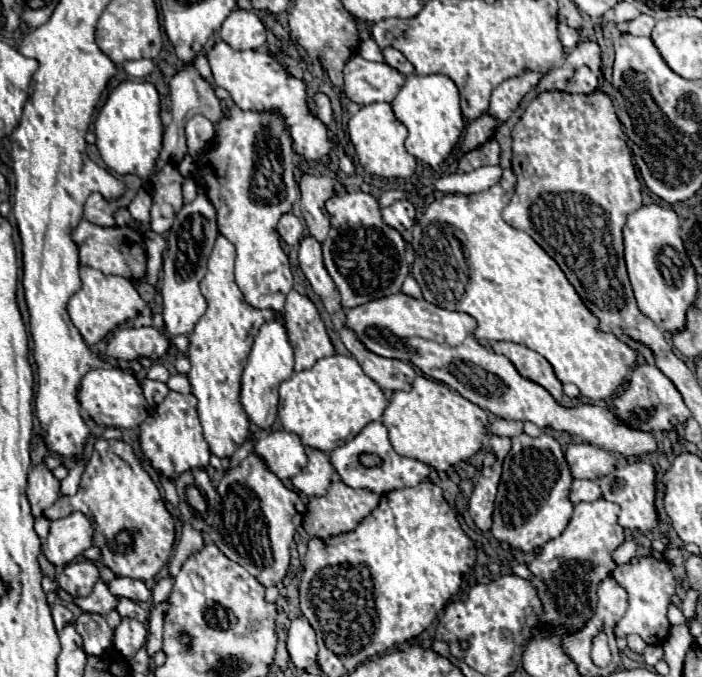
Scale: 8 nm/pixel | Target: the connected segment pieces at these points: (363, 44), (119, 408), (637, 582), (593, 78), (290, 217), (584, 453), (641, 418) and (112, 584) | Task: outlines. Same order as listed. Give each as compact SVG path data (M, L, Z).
M372 39L360 41L360 45L358 45L358 49L356 49L356 55L364 57L366 61L384 61L382 51L378 49L378 45L376 45Z
M120 367L114 369L92 369L82 377L78 389L78 401L88 415L104 427L118 427L118 429L132 429L138 427L150 413L150 405L146 403L138 381L124 373Z
M654 557L636 559L632 563L618 565L618 569L614 571L614 579L628 593L628 609L624 617L616 623L616 637L626 637L630 633L636 633L648 645L662 645L670 631L670 623L666 619L666 607L676 587L676 579L670 573L668 563L662 559L654 559Z
M582 66L576 71L576 75L568 81L566 92L572 94L590 94L592 89L596 89L598 82L599 76L587 66Z
M284 213L278 221L278 233L290 247L294 247L300 243L300 239L304 235L304 225L294 213Z
M572 443L564 451L574 479L600 479L616 467L616 459L602 447L590 443Z
M636 365L632 369L632 377L628 387L614 397L612 401L612 411L616 413L618 421L626 427L638 429L638 431L648 431L648 433L658 433L658 431L670 431L682 423L686 423L686 405L682 401L682 395L674 387L674 383L654 365Z
M114 577L108 581L108 589L116 597L126 597L136 603L140 601L150 601L150 589L140 581L140 579L130 579L130 577Z

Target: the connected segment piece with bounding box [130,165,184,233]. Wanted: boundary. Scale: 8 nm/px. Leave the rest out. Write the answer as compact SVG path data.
M166 165L156 177L154 177L154 203L150 211L150 221L140 223L140 221L130 221L132 229L138 229L140 233L152 229L154 233L166 233L178 209L184 205L182 201L182 181L184 177L178 173L176 165Z

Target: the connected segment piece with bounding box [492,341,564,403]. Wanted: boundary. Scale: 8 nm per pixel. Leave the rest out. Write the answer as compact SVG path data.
M496 341L492 345L494 353L500 353L504 357L508 357L518 373L538 385L542 385L558 403L562 401L562 383L556 379L554 371L552 371L552 365L542 357L538 355L536 351L528 349L526 345L518 345L518 343L508 343L508 341Z

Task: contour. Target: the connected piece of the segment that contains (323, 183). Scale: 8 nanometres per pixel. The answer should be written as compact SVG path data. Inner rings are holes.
M302 173L298 185L300 185L300 193L302 193L300 211L308 225L308 231L318 241L324 241L326 233L330 231L330 219L324 209L324 203L326 203L326 199L330 199L334 195L332 179L326 175Z

